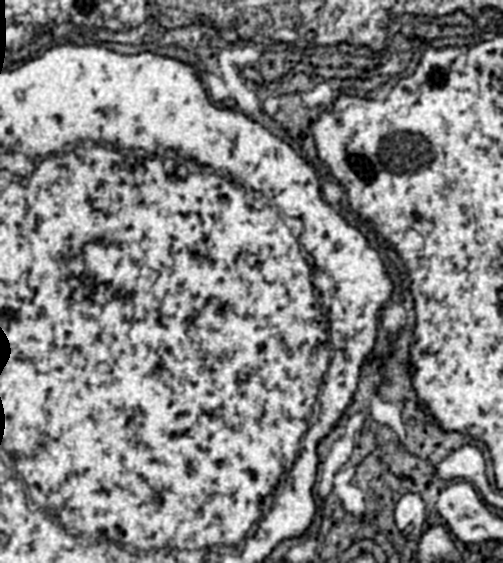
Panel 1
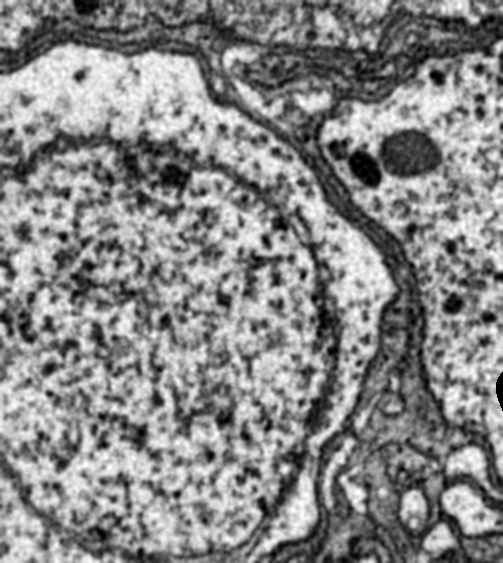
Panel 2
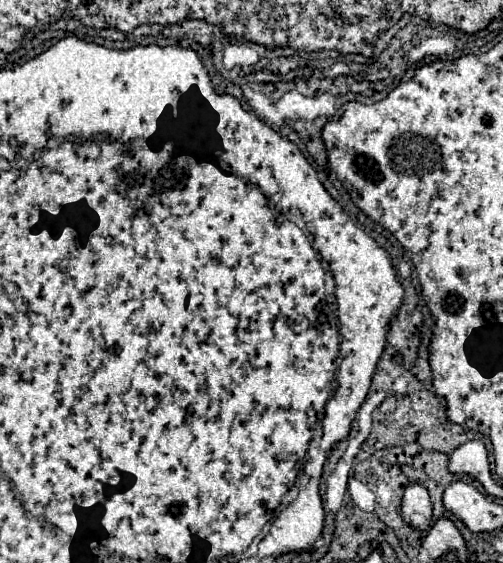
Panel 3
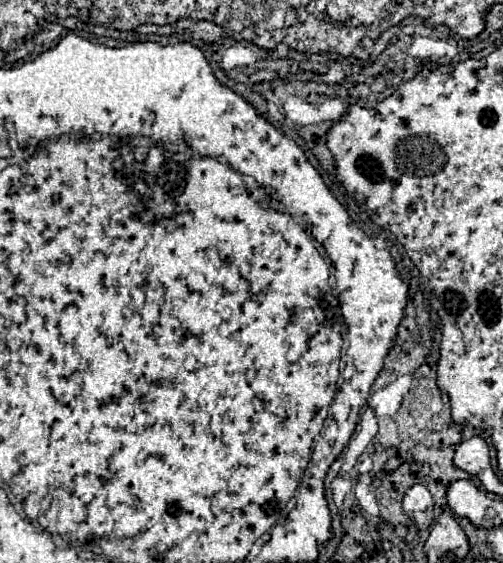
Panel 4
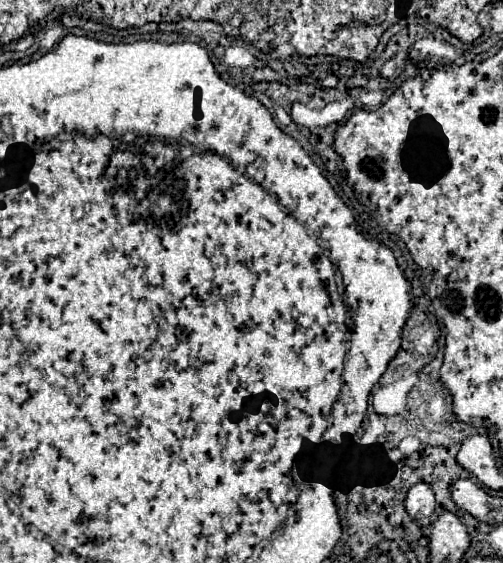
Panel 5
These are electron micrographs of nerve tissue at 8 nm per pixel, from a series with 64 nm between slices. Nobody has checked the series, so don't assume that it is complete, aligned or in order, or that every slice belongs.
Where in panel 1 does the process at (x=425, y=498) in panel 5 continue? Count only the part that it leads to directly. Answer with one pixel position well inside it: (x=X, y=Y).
(x=410, y=511)

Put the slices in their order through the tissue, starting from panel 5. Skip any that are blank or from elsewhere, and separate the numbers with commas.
5, 4, 3, 2, 1

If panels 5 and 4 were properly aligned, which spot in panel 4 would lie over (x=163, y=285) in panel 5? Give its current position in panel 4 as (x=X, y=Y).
(x=163, y=285)

